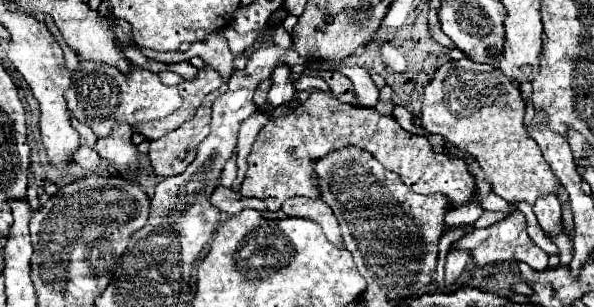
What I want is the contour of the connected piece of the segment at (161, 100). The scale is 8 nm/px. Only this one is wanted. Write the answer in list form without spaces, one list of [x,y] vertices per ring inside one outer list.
[[[79,61],[79,67],[71,73],[71,87],[65,91],[65,99],[69,111],[73,111],[79,121],[89,125],[97,137],[109,135],[115,121],[141,123],[163,119],[177,111],[183,101],[177,87],[163,85],[157,73],[131,65],[129,75],[121,75],[117,67],[91,61]]]

